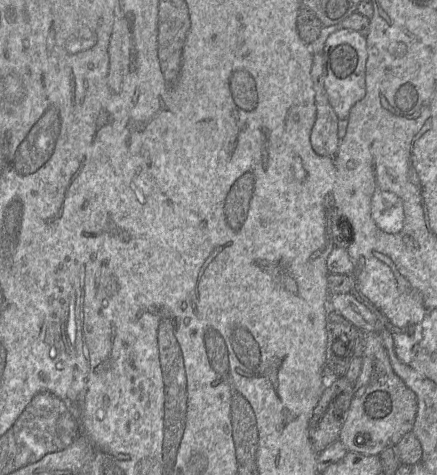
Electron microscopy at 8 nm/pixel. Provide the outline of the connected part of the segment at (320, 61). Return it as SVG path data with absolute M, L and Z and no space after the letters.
M313 54L313 59L311 76L315 90L316 120L311 131L310 143L318 155L334 158L339 147L339 119L330 105L324 87L324 54Z

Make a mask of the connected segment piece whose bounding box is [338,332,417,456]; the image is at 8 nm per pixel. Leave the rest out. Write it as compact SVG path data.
M365 332L365 348L362 359L361 371L355 381L353 397L345 421L341 426L338 440L349 452L356 452L365 456L377 456L385 448L394 447L406 433L412 430L417 413L417 397L395 374L378 332Z

